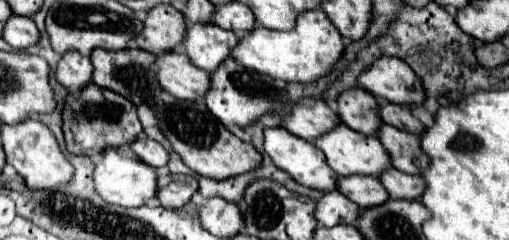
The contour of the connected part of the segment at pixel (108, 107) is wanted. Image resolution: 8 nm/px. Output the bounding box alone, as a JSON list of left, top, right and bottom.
[61,82,141,156]

